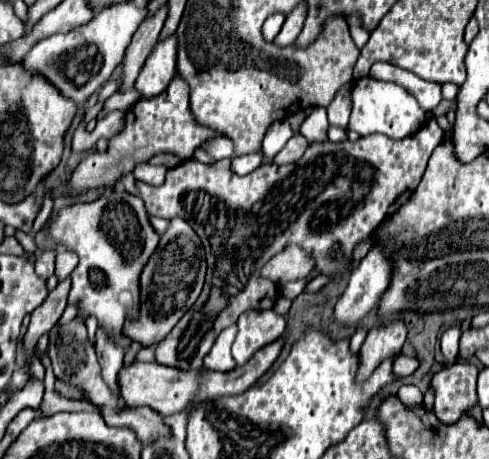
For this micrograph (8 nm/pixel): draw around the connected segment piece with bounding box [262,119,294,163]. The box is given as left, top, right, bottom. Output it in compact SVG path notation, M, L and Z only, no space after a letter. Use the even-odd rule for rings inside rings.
M286 119L282 121L274 121L274 125L270 125L270 129L264 135L264 143L262 143L262 157L264 163L272 163L274 157L278 155L278 151L286 145L286 141L292 137L292 129L290 123Z

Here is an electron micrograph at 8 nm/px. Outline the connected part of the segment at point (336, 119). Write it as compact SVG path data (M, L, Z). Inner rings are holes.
M350 83L344 85L336 93L334 101L326 109L328 109L328 121L330 121L330 125L342 127L342 129L348 127L348 117L350 117Z

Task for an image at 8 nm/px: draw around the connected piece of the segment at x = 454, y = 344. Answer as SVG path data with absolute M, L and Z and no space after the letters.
M450 327L444 335L442 335L442 351L446 361L454 361L458 355L458 339L460 339L460 329L458 327Z

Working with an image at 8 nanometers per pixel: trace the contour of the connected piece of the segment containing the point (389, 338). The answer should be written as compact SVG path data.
M392 321L388 325L378 325L368 331L366 341L360 347L360 365L356 371L356 383L364 383L374 369L400 353L406 341L406 325L402 321Z

